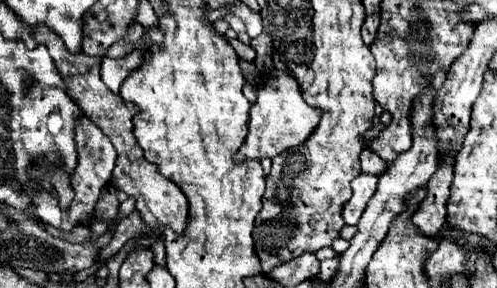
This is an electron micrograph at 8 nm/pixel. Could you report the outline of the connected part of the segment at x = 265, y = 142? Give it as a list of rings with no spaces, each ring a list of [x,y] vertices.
[[[272,73],[268,79],[258,83],[258,99],[250,109],[250,123],[248,123],[248,135],[242,145],[242,149],[234,155],[234,163],[244,163],[250,159],[264,159],[264,157],[276,157],[282,151],[296,147],[304,143],[312,131],[318,127],[322,113],[314,107],[310,107],[300,93],[298,81],[290,73]]]

